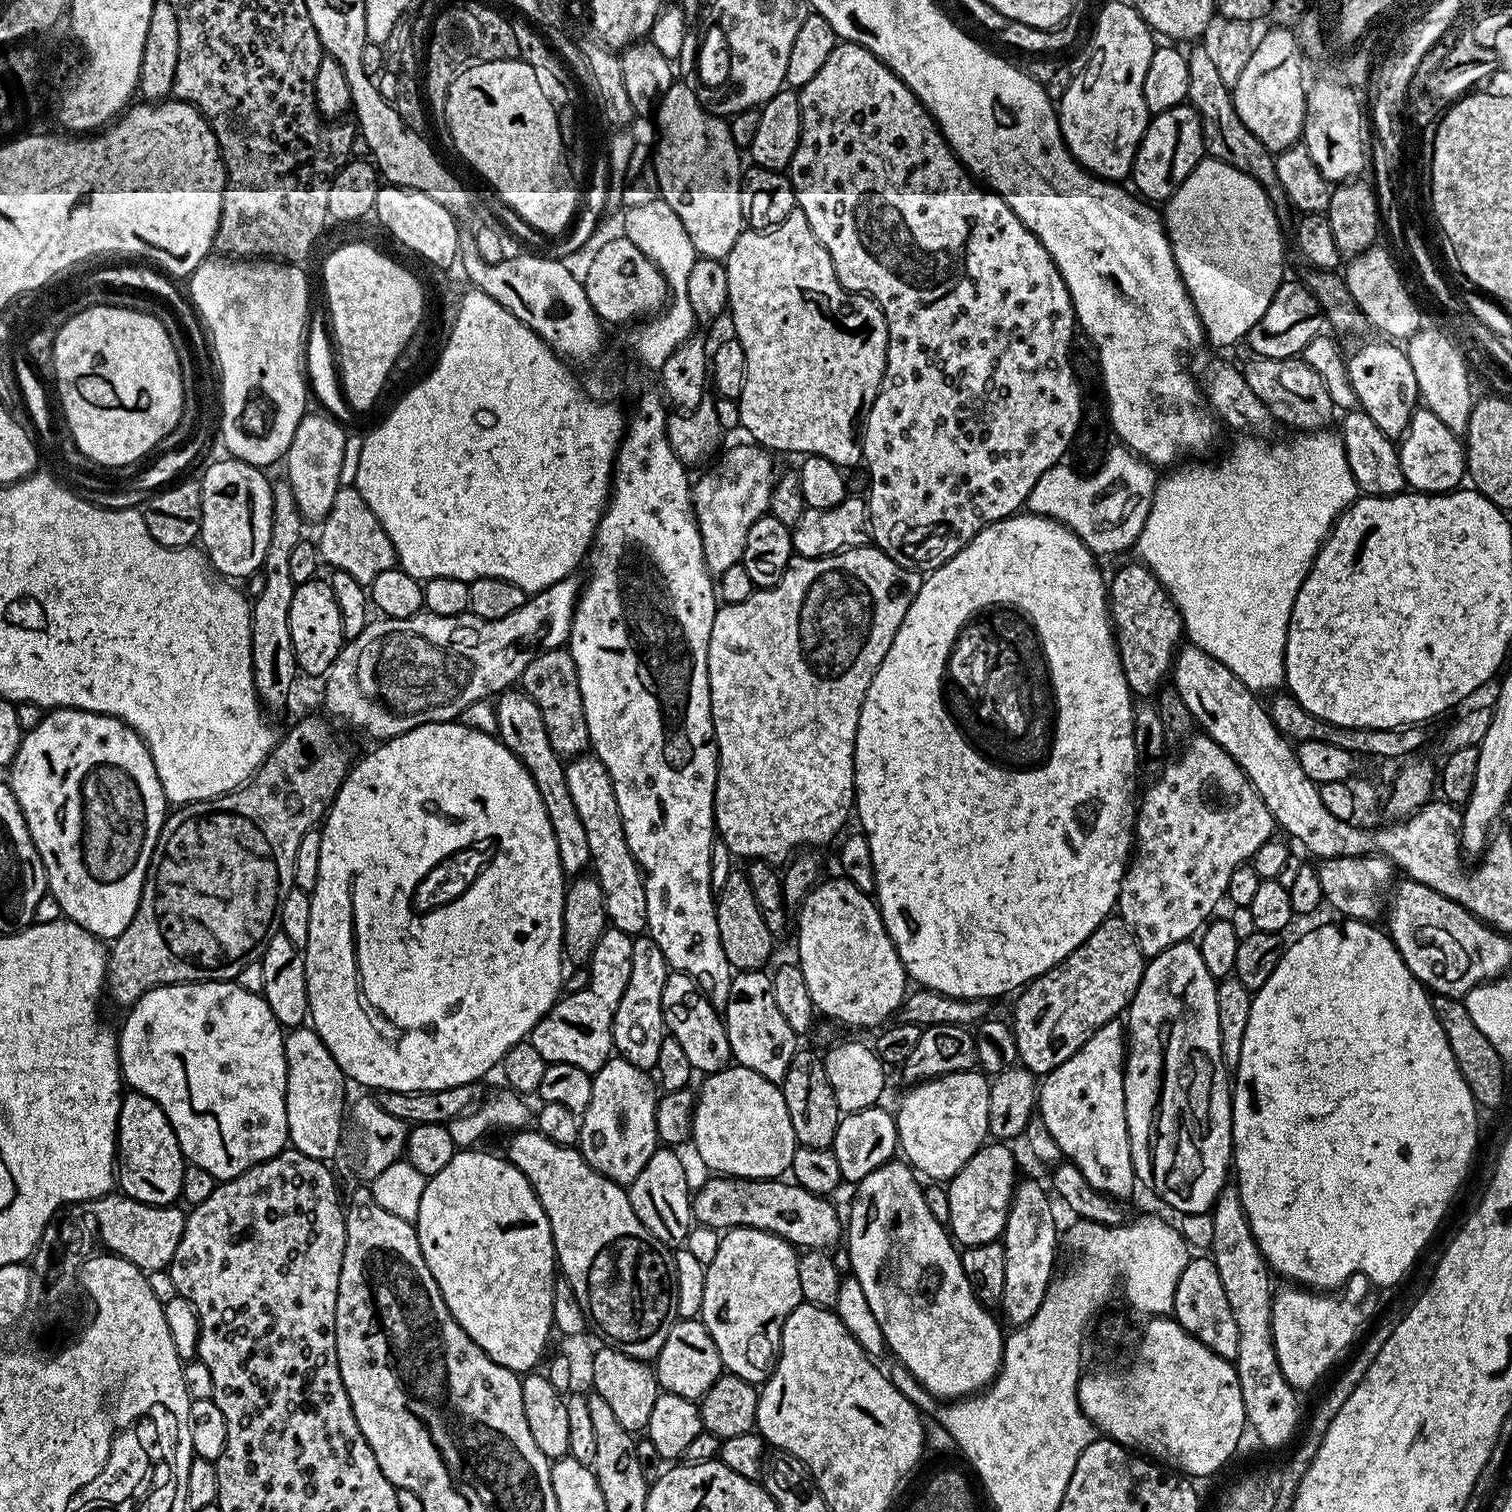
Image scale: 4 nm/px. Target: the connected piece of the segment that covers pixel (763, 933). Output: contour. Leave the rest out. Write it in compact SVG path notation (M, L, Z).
M740 870L732 871L730 878L726 878L726 886L719 888L715 902L718 938L722 942L722 954L726 954L730 966L741 972L763 969L764 963L772 956L774 937L770 930L766 930L766 921L762 918L762 910L758 910L758 902L747 875Z

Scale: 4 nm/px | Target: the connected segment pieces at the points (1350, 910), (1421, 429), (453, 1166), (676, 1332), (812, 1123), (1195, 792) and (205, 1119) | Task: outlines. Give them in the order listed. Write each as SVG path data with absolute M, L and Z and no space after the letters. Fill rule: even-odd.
M1339 856L1333 860L1320 860L1318 864L1324 904L1341 917L1349 920L1379 921L1386 908L1386 897L1393 887L1394 865L1385 856Z
M1425 408L1413 411L1398 451L1405 483L1411 489L1422 494L1443 494L1455 491L1461 485L1459 482L1464 474L1463 443L1457 433L1444 426L1432 411Z
M460 1150L455 1156L438 1170L428 1180L426 1190L422 1194L422 1202L418 1205L418 1218L414 1222L418 1246L422 1250L422 1258L426 1258L426 1266L430 1266L430 1274L434 1274L434 1282L438 1282L438 1290L450 1310L450 1314L466 1330L466 1334L474 1343L483 1350L494 1362L498 1362L504 1368L517 1374L528 1374L540 1360L544 1347L548 1344L548 1335L554 1332L552 1321L552 1287L558 1277L558 1261L556 1258L556 1247L552 1241L550 1222L534 1194L528 1179L507 1160L491 1156L488 1152L472 1152L476 1150Z
M677 1319L670 1326L670 1334L666 1334L666 1342L662 1342L662 1350L654 1361L654 1371L656 1383L663 1391L678 1394L678 1398L699 1402L706 1390L710 1390L710 1386L718 1382L725 1366L720 1361L718 1346L714 1346L714 1338L710 1338L703 1320Z
M798 1050L784 1075L782 1091L786 1098L786 1110L790 1110L790 1126L794 1126L797 1145L802 1148L831 1149L842 1113L830 1087L830 1078L826 1078L823 1055L819 1051Z
M1196 734L1180 749L1182 749L1180 757L1177 760L1169 759L1153 779L1157 780L1145 792L1143 789L1142 795L1139 797L1136 809L1136 827L1134 829L1134 851L1131 853L1128 867L1125 868L1124 877L1120 883L1118 914L1124 919L1126 926L1130 926L1130 930L1136 936L1138 946L1143 950L1145 957L1148 958L1162 954L1162 950L1166 950L1175 944L1191 941L1203 929L1204 925L1213 919L1215 912L1212 911L1219 906L1220 899L1223 901L1227 897L1228 887L1234 872L1247 865L1251 861L1252 855L1266 841L1273 839L1275 832L1272 831L1277 831L1278 828L1276 819L1266 808L1266 802L1262 802L1258 790L1254 790L1250 778L1246 778L1246 774L1240 769L1238 762L1234 762L1234 758L1230 758L1230 754L1226 754L1226 750L1222 750L1222 746L1218 746L1218 742L1214 742L1209 736Z
M226 980L161 984L142 994L127 1012L124 1025L118 1028L123 1083L162 1106L188 1164L210 1170L215 1180L223 1182L285 1151L289 1143L285 1033L263 995L248 993L238 983Z

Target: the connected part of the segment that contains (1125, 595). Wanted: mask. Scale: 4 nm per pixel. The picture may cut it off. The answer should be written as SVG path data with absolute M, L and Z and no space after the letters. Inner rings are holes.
M1143 562L1128 564L1113 574L1107 585L1108 607L1110 619L1116 638L1116 648L1120 652L1122 670L1126 674L1128 689L1136 698L1152 698L1166 684L1172 670L1172 661L1175 660L1178 649L1181 647L1182 637L1185 635L1184 620L1177 610L1175 602L1163 586L1159 578L1152 573L1148 565Z

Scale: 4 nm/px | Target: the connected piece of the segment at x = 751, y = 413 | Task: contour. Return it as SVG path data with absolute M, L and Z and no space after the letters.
M797 207L784 221L782 221L781 224L776 225L775 228L769 228L767 230L745 230L741 232L738 242L734 242L734 250L730 250L730 254L723 261L723 265L726 272L726 286L728 287L727 311L730 314L732 312L732 328L736 331L733 332L734 338L740 343L742 350L746 350L746 382L742 386L742 394L738 401L740 406L740 428L743 429L743 431L748 431L749 434L753 436L749 437L751 437L759 447L765 450L771 450L776 454L779 454L779 452L800 452L799 454L807 454L809 456L821 456L830 462L834 462L842 470L849 470L848 468L854 467L855 464L859 465L862 460L862 440L858 435L858 421L865 415L865 413L867 413L868 407L874 402L874 398L880 389L880 383L884 377L884 367L886 366L886 354L888 353L888 327L886 326L884 312L876 305L874 300L869 298L869 296L861 295L859 299L853 298L849 295L846 289L840 285L838 278L836 277L836 271L832 265L830 254L826 254L826 250L822 246L822 242L818 242L818 238L814 238L814 230L810 230L810 222L806 222L806 214L802 214L802 210Z

